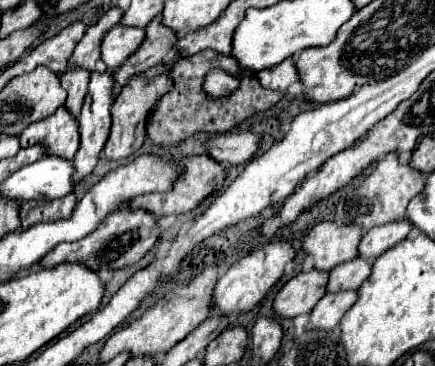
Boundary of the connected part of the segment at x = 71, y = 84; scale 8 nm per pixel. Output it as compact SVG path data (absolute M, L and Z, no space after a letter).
M67 67L67 71L63 71L59 75L61 87L67 91L67 101L65 107L69 107L69 111L79 117L79 111L83 107L83 99L87 95L87 85L89 85L89 71L83 67Z

